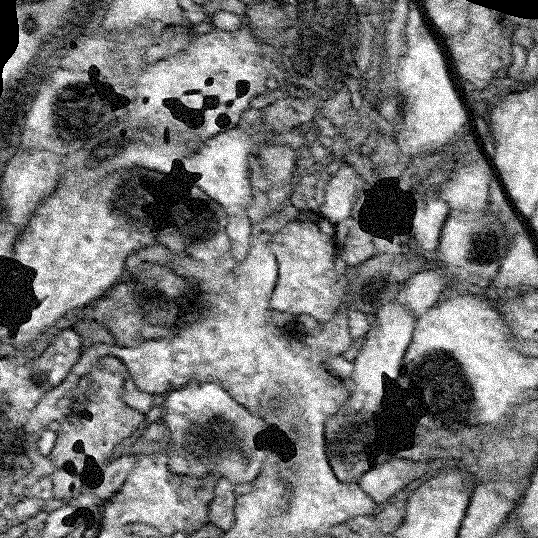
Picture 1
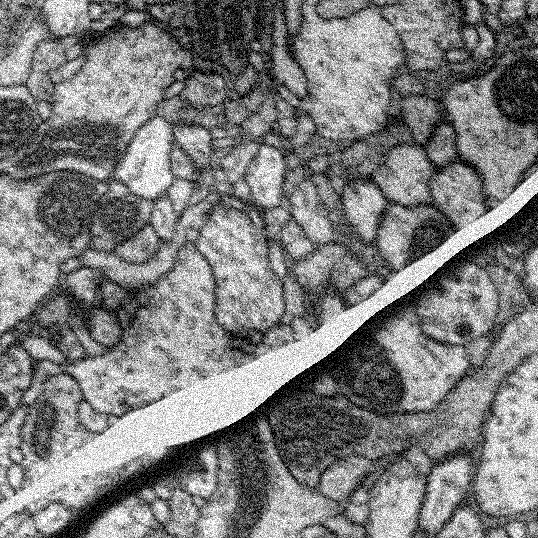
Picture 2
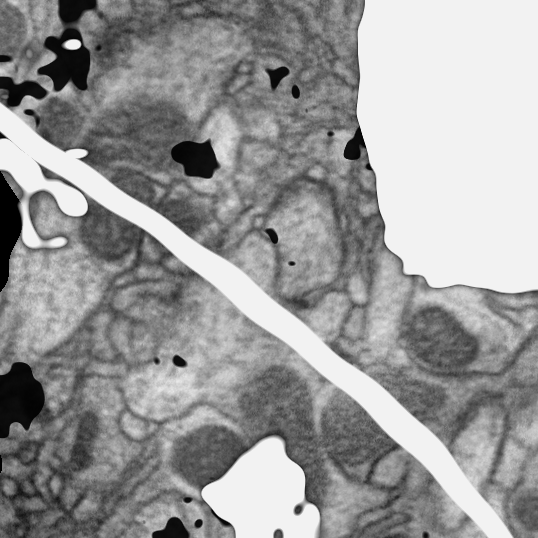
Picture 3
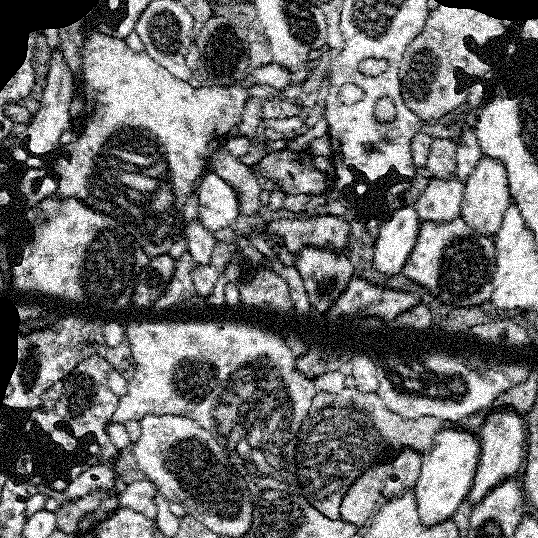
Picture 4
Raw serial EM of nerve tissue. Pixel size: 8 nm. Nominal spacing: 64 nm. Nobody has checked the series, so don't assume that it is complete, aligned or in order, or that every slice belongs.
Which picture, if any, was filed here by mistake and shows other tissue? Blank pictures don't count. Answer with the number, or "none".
none

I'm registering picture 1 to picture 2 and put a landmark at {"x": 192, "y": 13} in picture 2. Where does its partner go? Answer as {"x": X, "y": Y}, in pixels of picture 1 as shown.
{"x": 294, "y": 28}

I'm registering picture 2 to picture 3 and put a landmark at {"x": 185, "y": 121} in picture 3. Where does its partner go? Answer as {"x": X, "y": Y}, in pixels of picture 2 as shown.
{"x": 127, "y": 125}

